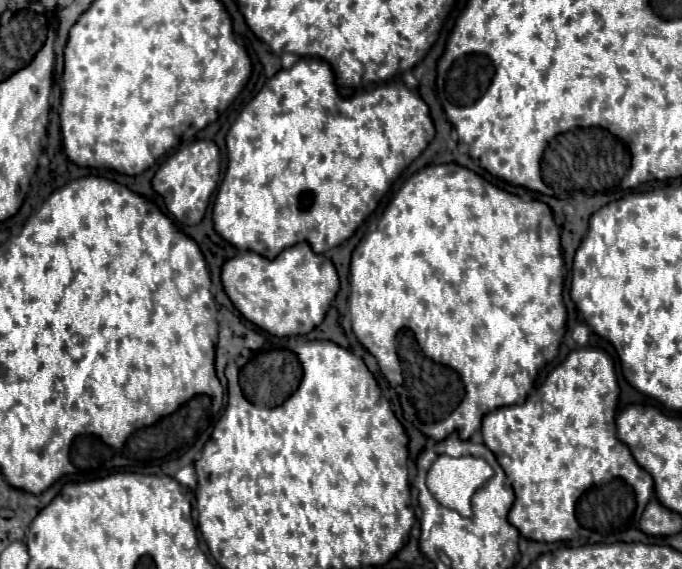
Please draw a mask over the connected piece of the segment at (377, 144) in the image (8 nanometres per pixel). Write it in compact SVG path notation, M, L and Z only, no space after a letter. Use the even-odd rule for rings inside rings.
M299 59L291 69L283 69L279 71L275 77L271 77L265 87L253 97L253 101L241 111L241 115L237 117L237 121L231 125L227 137L225 137L225 145L227 145L227 171L225 177L219 185L219 191L215 195L215 203L213 203L213 225L215 231L231 245L235 245L239 251L253 251L259 253L261 257L267 259L275 259L281 249L293 247L297 243L309 243L311 249L319 255L323 255L325 251L337 247L339 243L347 241L355 229L363 223L365 217L369 217L375 209L377 203L381 201L381 197L385 195L385 191L389 189L389 185L397 179L397 175L411 163L415 161L421 151L427 147L427 143L435 137L435 127L433 121L429 117L429 107L425 105L425 101L411 89L407 89L403 83L385 83L379 85L375 89L361 89L355 93L355 97L343 99L337 93L335 87L335 75L331 71L331 65L321 61L321 59Z

